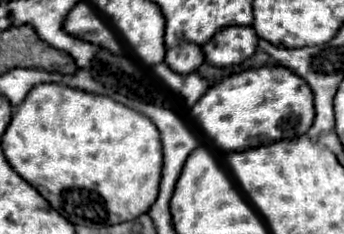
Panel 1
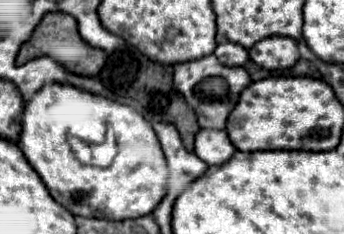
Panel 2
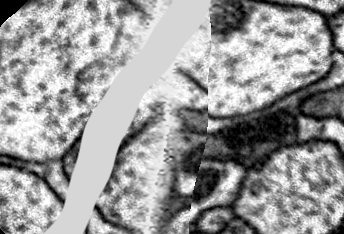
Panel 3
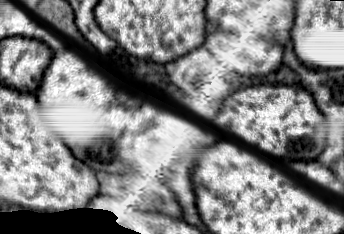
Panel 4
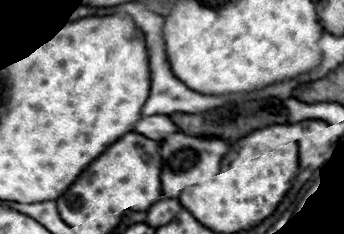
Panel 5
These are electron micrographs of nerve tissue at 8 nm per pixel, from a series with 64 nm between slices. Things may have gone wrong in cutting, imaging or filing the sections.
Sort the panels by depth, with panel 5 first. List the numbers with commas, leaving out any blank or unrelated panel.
5, 1, 3, 4, 2

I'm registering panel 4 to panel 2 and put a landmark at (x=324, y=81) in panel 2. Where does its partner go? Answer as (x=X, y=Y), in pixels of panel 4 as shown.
(x=305, y=88)

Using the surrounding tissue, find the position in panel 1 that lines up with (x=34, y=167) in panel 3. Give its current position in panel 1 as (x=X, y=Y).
(x=336, y=147)

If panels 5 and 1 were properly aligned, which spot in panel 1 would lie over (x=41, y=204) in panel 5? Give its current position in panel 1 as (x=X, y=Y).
(x=319, y=140)

